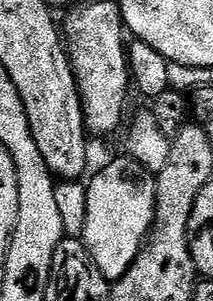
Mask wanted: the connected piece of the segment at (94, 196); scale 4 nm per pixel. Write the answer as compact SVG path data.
M127 155L114 158L105 169L94 173L91 174L92 181L87 182L86 231L82 240L98 271L114 283L126 275L152 230L156 210L156 178L144 165Z

